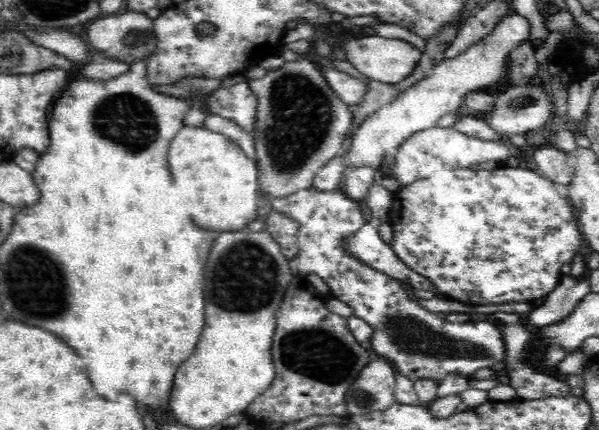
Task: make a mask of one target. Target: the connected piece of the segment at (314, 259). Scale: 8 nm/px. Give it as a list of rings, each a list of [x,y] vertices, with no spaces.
[[[314,187],[294,192],[294,194],[272,200],[272,208],[300,223],[297,236],[297,251],[289,260],[289,267],[298,279],[309,274],[317,274],[328,285],[330,296],[342,300],[352,308],[353,314],[365,320],[373,328],[369,338],[370,350],[390,360],[396,372],[410,378],[416,383],[421,379],[430,379],[442,383],[446,376],[452,374],[472,376],[482,368],[492,368],[494,364],[504,360],[506,353],[503,332],[493,322],[467,321],[463,323],[442,322],[443,316],[430,312],[418,304],[417,298],[405,284],[374,268],[368,266],[358,257],[350,255],[346,251],[346,238],[352,236],[356,230],[360,230],[367,223],[364,214],[366,208],[362,201],[357,201],[348,195],[338,191],[322,192]]]

